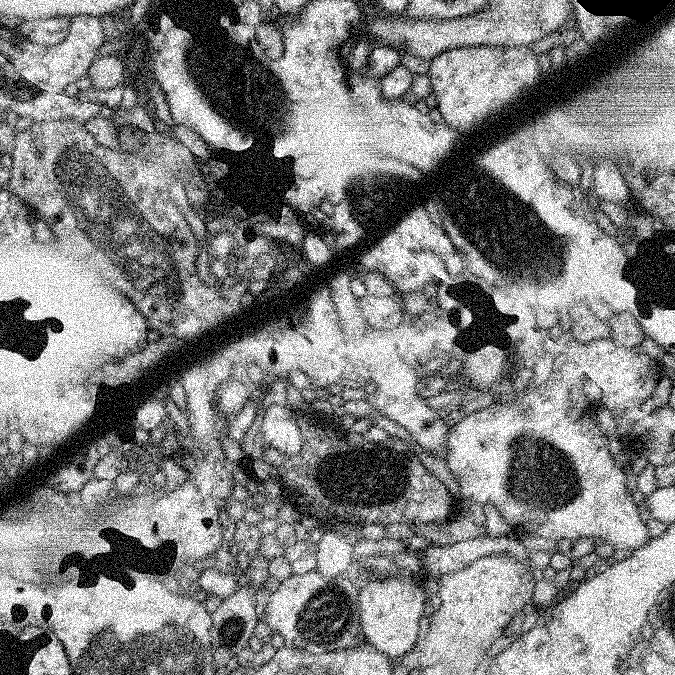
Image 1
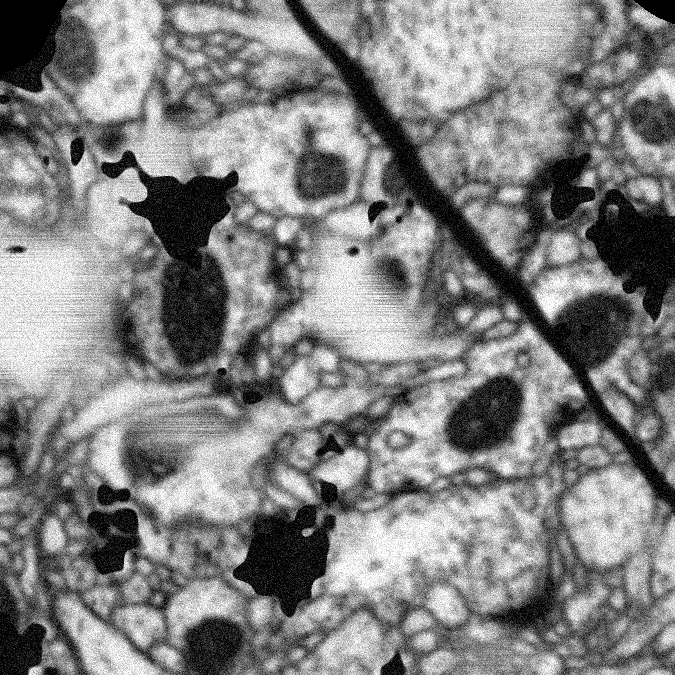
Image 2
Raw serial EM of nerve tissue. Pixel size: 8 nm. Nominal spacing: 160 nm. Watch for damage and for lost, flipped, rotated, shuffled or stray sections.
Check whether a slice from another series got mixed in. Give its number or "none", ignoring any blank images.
none

